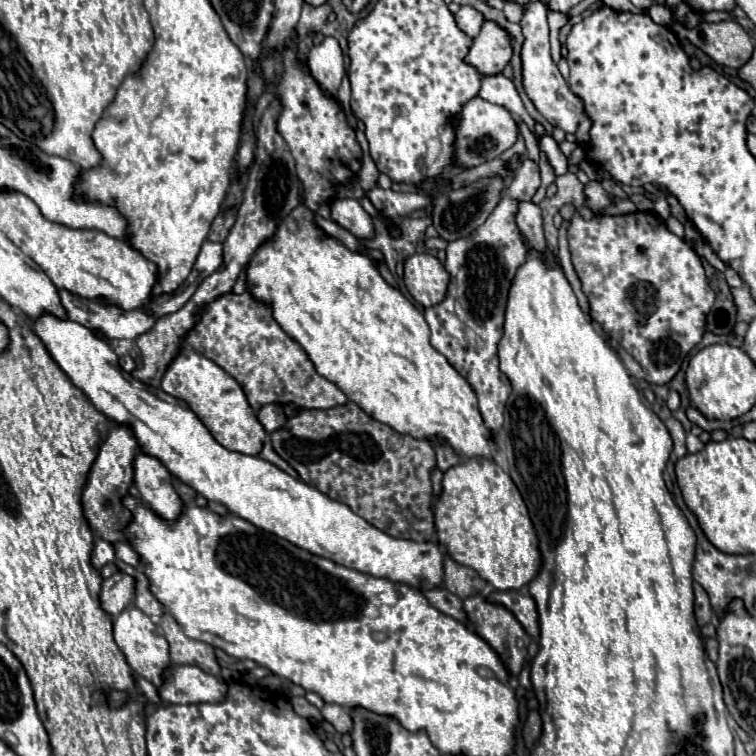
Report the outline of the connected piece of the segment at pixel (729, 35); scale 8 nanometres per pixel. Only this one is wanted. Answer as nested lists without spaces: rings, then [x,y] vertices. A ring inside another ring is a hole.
[[[736,21],[706,23],[688,29],[688,41],[710,55],[716,63],[740,69],[754,51],[754,45],[748,33]]]

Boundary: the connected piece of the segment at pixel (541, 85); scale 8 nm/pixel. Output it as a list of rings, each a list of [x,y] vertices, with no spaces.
[[[542,1],[530,3],[528,11],[522,15],[520,21],[524,43],[522,43],[522,85],[524,93],[530,97],[534,107],[542,113],[546,121],[550,121],[554,127],[560,127],[564,133],[574,133],[578,129],[578,121],[584,115],[582,101],[570,91],[564,77],[560,75],[556,63],[550,57],[550,41],[548,41],[548,21],[546,21],[546,7]]]

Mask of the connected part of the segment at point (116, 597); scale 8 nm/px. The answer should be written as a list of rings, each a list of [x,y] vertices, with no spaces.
[[[118,571],[102,583],[102,609],[116,617],[134,601],[134,577]]]

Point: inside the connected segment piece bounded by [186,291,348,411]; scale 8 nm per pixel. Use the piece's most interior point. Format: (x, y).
(238, 334)

